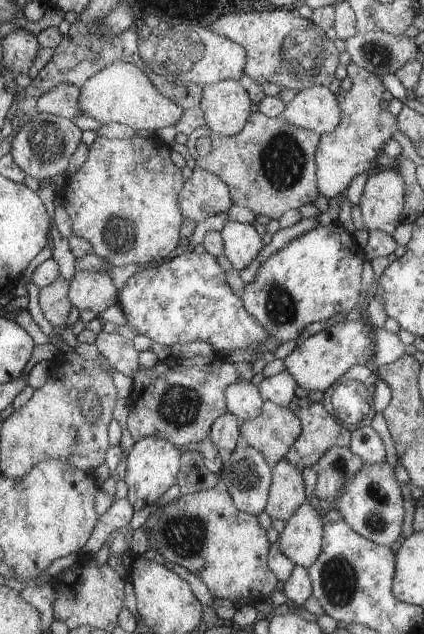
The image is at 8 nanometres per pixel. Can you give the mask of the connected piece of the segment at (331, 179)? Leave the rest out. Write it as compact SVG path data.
M347 62L347 76L352 80L350 90L340 88L336 92L341 107L341 124L332 132L322 133L317 146L318 190L329 199L346 189L357 174L374 172L374 168L379 166L380 152L385 149L386 142L400 129L397 117L380 107L382 94L387 89L381 76L352 62Z

